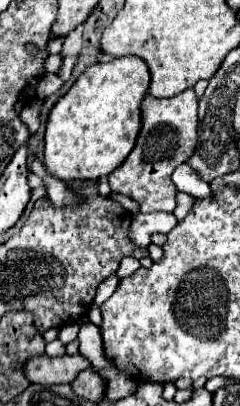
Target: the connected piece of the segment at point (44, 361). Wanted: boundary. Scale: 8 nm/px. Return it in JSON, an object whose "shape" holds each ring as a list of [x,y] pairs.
{"shape":[[[35,355],[25,361],[23,373],[29,383],[39,385],[55,385],[55,383],[71,383],[75,379],[75,373],[79,369],[87,369],[89,361],[83,355],[61,355],[61,357],[49,357],[49,355]]]}

